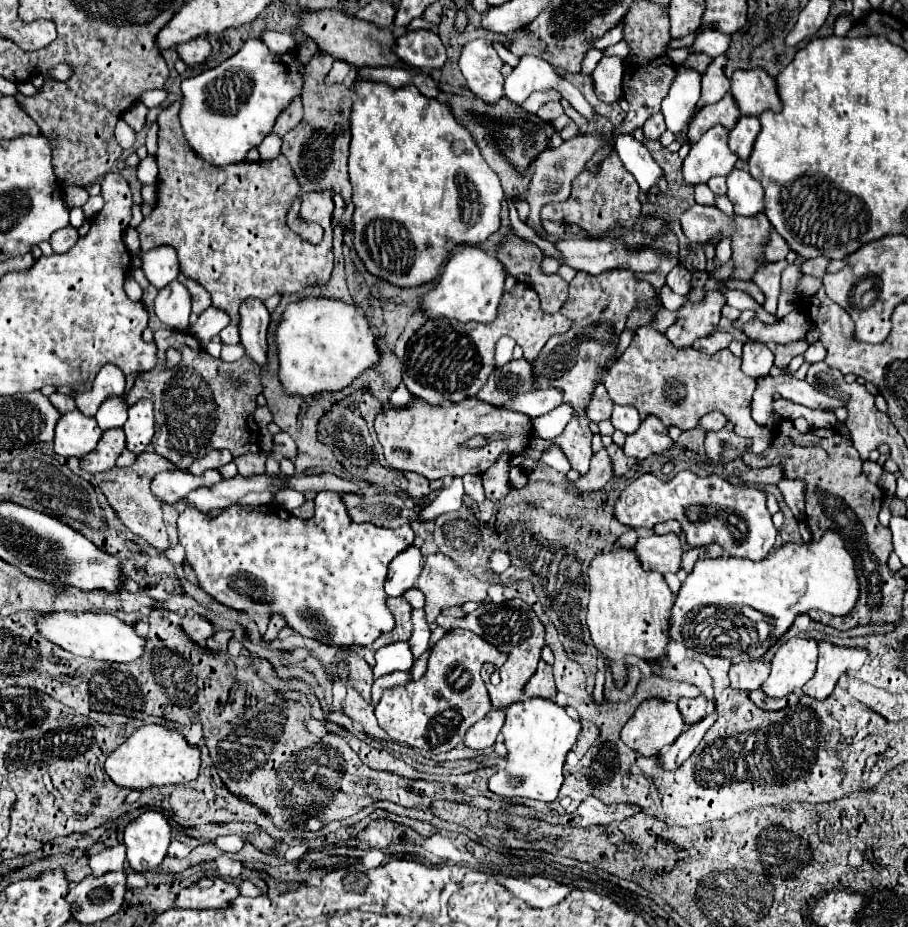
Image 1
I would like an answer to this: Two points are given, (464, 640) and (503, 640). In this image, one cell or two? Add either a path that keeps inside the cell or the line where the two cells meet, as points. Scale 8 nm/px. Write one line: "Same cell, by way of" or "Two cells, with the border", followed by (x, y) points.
Two cells, with the border (446, 632), (456, 628), (468, 629), (479, 635), (479, 637), (486, 639), (491, 645), (497, 647), (500, 652), (507, 656), (505, 663), (498, 668)

